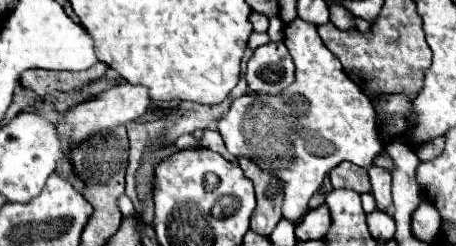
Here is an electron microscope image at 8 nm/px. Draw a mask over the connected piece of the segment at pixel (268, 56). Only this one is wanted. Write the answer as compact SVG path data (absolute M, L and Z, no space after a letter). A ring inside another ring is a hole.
M268 43L254 51L254 57L248 61L246 81L250 91L280 95L288 85L294 83L294 61L288 55L286 45Z

